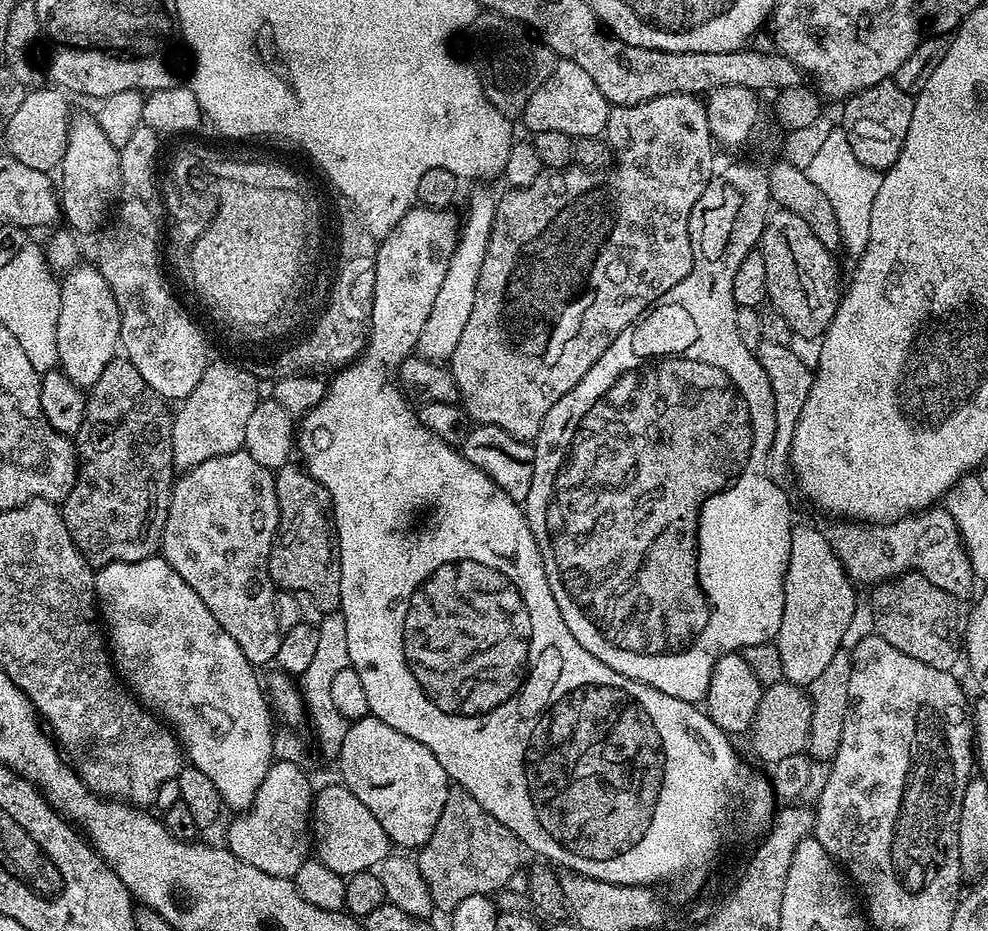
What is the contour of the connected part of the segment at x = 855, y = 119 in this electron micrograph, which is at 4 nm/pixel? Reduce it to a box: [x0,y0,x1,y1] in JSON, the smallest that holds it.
[842,80,914,170]

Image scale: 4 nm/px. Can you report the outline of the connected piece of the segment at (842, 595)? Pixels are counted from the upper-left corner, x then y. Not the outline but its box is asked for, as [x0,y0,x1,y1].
[774,523,857,686]

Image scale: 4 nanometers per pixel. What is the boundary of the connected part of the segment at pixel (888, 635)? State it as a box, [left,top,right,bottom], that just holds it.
[872,572,962,672]

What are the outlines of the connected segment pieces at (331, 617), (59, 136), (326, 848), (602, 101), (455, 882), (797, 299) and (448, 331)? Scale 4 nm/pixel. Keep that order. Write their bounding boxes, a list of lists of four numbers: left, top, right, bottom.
[[298,610,350,761],[4,86,70,173],[312,783,392,877],[522,60,610,138],[415,786,522,914],[758,210,842,341],[415,188,497,361]]

